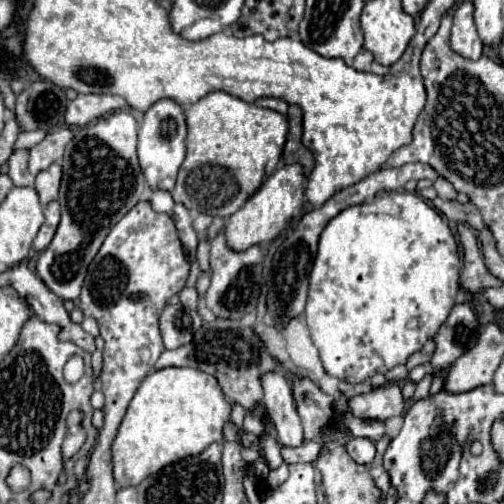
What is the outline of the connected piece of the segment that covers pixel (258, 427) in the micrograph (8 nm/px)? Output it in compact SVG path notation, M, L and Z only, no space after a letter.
M248 414L247 417L245 417L243 427L245 431L253 434L263 434L264 432L263 423L252 414Z

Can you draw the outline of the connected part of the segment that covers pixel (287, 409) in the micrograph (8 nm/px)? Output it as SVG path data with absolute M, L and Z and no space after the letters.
M266 373L262 377L264 387L264 403L268 415L274 423L276 437L282 445L298 447L304 443L302 423L296 413L296 405L292 401L292 391L282 373Z

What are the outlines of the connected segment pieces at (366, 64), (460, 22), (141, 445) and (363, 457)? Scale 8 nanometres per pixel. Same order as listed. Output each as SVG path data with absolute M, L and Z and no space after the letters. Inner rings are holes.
M364 49L364 51L360 51L360 53L356 55L352 67L358 69L358 71L370 71L370 69L372 69L372 63L374 63L374 55Z
M462 1L456 7L450 43L452 43L452 49L462 57L478 59L482 55L482 39L474 27L474 5L472 5L472 1Z
M166 367L152 371L136 391L130 407L120 423L118 435L112 443L112 461L114 461L114 479L118 487L138 485L148 475L160 471L162 467L180 461L190 455L202 453L210 443L222 443L222 425L230 421L232 403L222 393L216 377L202 373L200 369L190 367Z
M352 437L346 445L350 457L360 463L360 465L370 465L374 455L376 455L376 449L374 449L374 441L370 439L362 439L362 437Z

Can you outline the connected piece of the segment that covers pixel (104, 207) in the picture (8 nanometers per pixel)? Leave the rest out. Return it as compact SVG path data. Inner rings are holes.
M116 111L90 123L90 127L78 129L66 145L62 161L64 177L58 197L62 205L62 221L52 243L42 251L36 265L36 271L48 289L62 299L74 301L78 297L88 265L98 253L102 241L146 191L146 179L142 177L136 155L136 131L136 119L126 111Z

